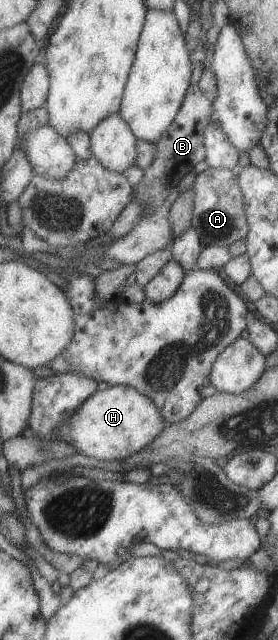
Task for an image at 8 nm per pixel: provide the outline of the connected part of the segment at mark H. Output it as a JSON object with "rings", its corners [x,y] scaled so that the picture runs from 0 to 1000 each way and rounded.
{"rings":[[[392,603],[374,611],[345,611],[209,670],[191,686],[259,694],[299,711],[353,719],[453,719],[504,702],[525,700],[594,669],[597,658],[572,639],[489,608],[464,603]]]}

